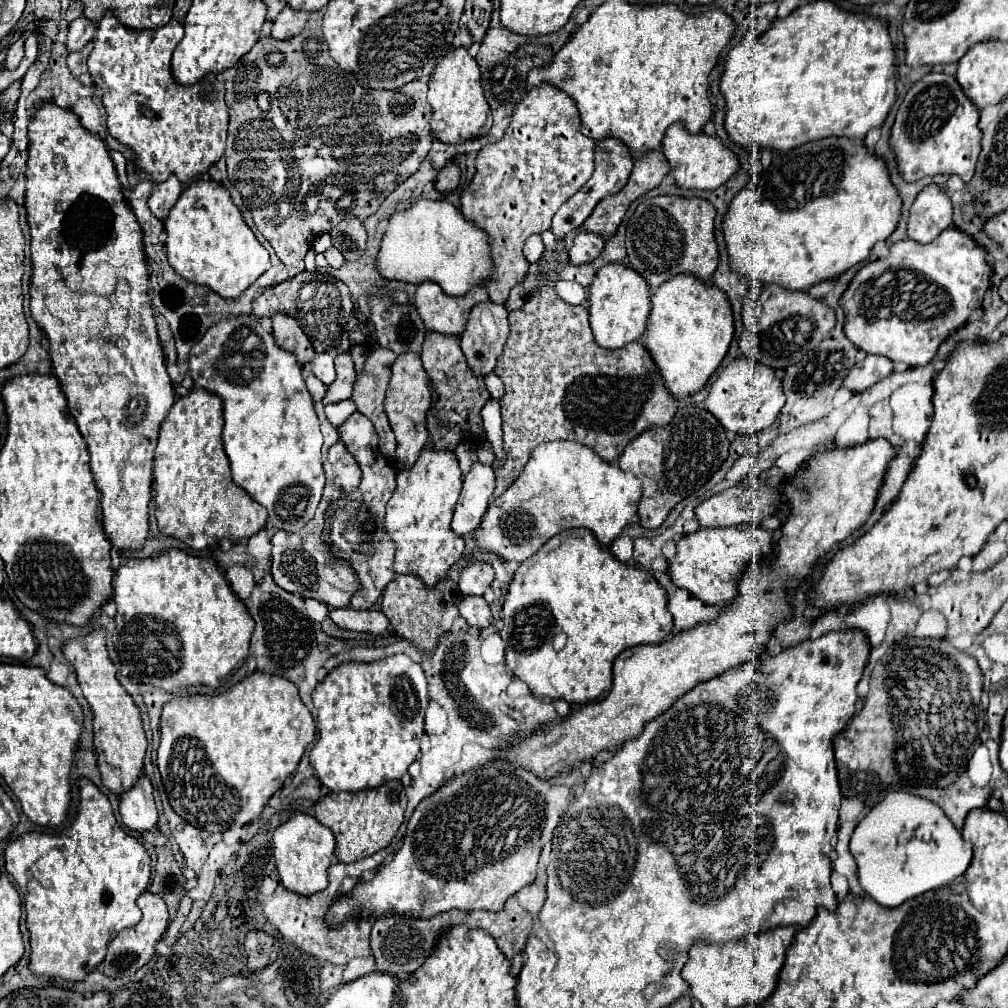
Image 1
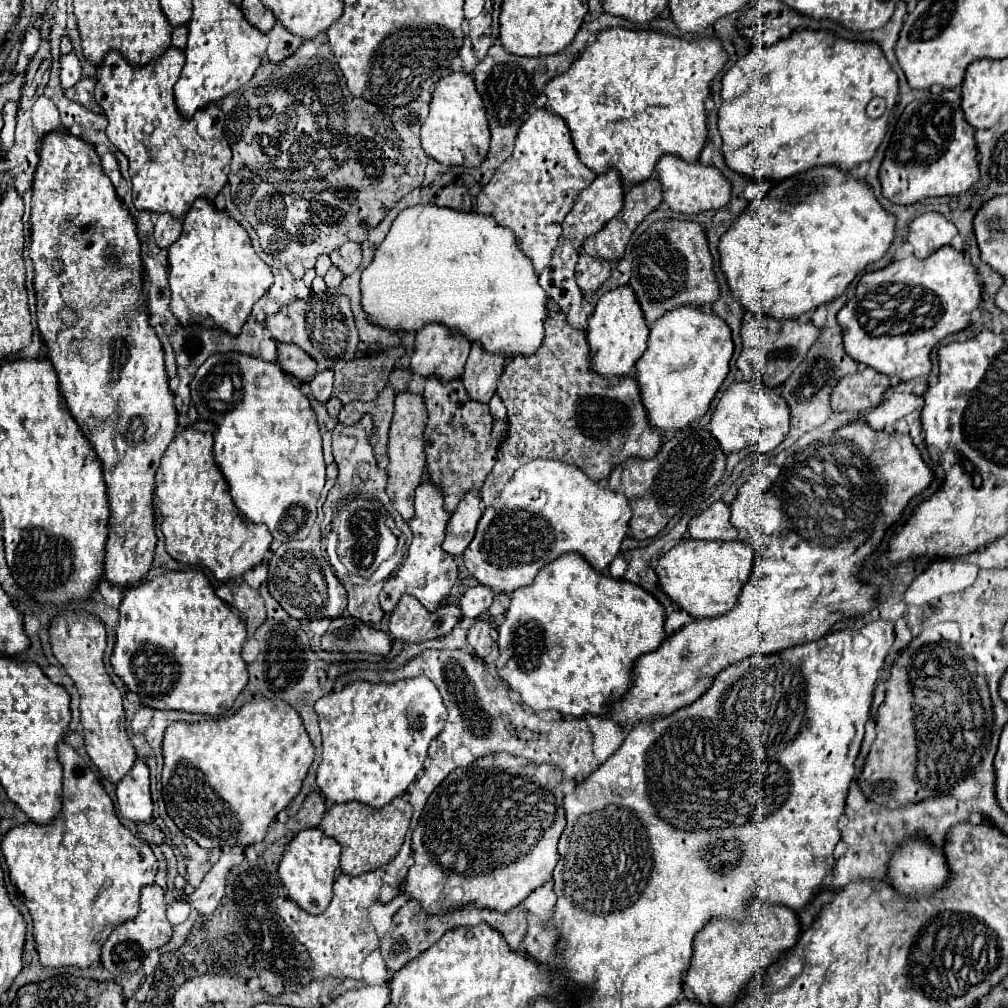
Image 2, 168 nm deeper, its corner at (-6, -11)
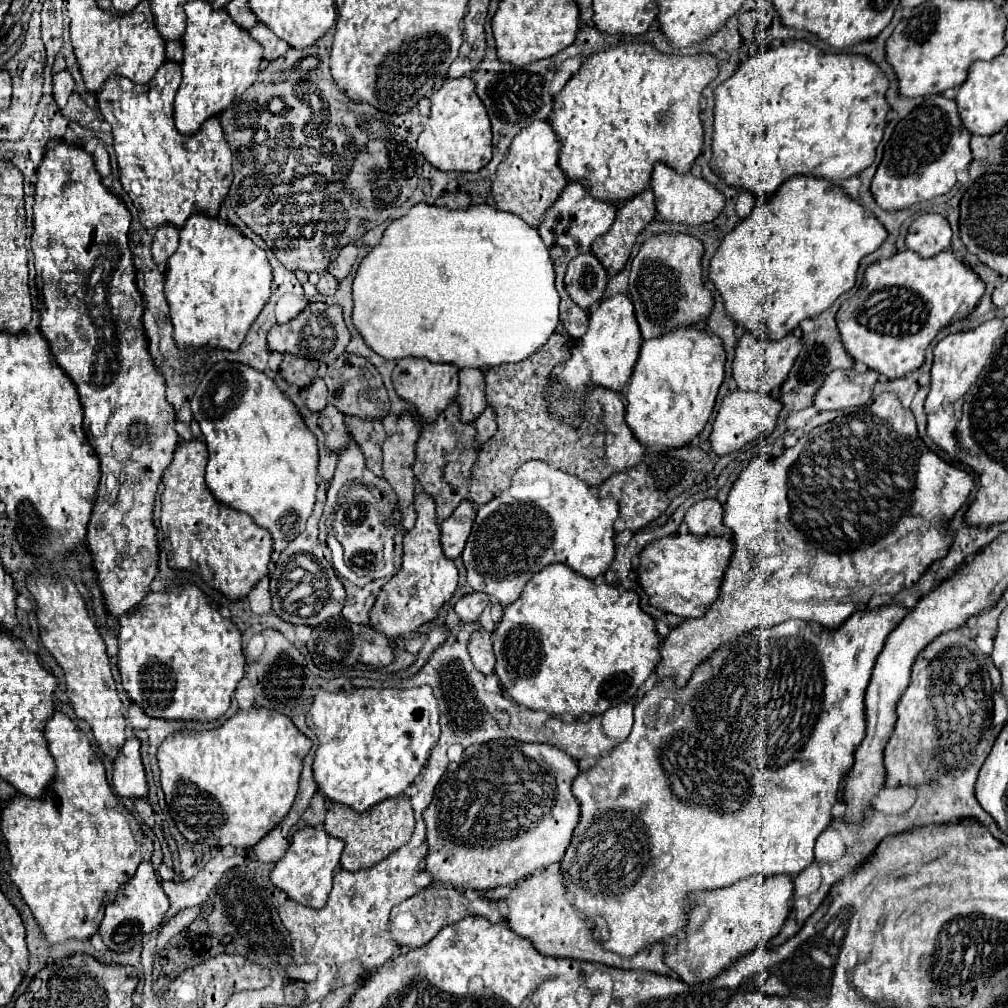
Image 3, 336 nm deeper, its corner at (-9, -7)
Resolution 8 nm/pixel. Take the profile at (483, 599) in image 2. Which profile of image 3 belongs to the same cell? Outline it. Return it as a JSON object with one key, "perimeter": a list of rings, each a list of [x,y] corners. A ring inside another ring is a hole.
{"perimeter":[[[471,592],[471,594],[463,596],[455,604],[455,612],[459,614],[461,622],[477,622],[487,604],[489,604],[487,594],[483,594],[483,592]]]}

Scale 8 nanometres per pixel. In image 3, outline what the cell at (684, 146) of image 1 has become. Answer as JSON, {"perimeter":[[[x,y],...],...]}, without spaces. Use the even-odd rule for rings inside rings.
{"perimeter":[[[655,164],[653,176],[651,176],[651,190],[655,194],[657,212],[667,222],[683,222],[683,224],[695,226],[695,224],[715,220],[725,208],[725,196],[713,184],[709,184],[701,176],[693,176],[691,172],[679,174],[667,164]]]}

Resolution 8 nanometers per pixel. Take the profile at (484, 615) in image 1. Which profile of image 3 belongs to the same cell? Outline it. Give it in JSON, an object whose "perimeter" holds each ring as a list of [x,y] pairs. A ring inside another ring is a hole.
{"perimeter":[[[483,628],[475,630],[471,634],[469,640],[469,654],[473,658],[475,668],[479,668],[479,672],[483,674],[491,674],[495,668],[495,654],[493,654],[493,642],[491,642],[491,634]]]}

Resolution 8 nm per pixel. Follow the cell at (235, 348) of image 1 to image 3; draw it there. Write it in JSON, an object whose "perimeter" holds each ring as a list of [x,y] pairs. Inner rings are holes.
{"perimeter":[[[223,360],[213,364],[213,368],[199,382],[191,398],[191,410],[209,448],[205,480],[213,494],[223,504],[249,514],[259,526],[271,532],[273,540],[295,540],[305,530],[307,518],[313,514],[319,474],[317,438],[307,428],[297,406],[265,372],[259,372],[241,362]]]}

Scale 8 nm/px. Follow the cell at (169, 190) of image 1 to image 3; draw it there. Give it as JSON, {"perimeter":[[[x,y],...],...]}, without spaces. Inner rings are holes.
{"perimeter":[[[163,224],[157,228],[155,232],[155,238],[153,238],[153,246],[151,246],[151,252],[153,252],[153,260],[163,266],[171,252],[175,252],[177,248],[177,242],[179,242],[179,230],[171,224]]]}

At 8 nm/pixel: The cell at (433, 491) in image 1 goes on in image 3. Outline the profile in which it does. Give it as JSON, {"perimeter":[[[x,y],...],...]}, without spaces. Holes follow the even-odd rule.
{"perimeter":[[[421,492],[415,496],[415,510],[417,510],[417,522],[403,540],[401,572],[397,572],[381,588],[379,600],[375,602],[375,608],[371,612],[373,628],[383,632],[387,638],[411,634],[421,624],[433,620],[437,616],[441,604],[445,604],[457,588],[455,562],[449,560],[441,550],[435,500],[431,496],[427,496],[425,492]]]}

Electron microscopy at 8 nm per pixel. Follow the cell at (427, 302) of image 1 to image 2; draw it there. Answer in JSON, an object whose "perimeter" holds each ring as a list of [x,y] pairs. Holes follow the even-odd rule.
{"perimeter":[[[428,324],[416,334],[410,370],[422,378],[436,376],[440,382],[458,380],[464,372],[468,352],[470,344],[466,338],[452,334],[442,324]]]}

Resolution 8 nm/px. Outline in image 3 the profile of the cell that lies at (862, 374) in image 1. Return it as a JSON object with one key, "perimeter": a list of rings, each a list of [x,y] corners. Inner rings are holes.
{"perimeter":[[[837,370],[827,376],[819,392],[815,394],[815,408],[821,410],[855,410],[869,404],[873,388],[879,380],[875,370],[855,372]]]}

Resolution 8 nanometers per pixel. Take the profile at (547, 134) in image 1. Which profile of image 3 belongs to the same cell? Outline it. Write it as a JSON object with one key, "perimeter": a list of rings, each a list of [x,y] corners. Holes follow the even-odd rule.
{"perimeter":[[[535,120],[511,142],[509,154],[497,168],[497,178],[491,186],[491,196],[499,210],[513,212],[521,216],[531,228],[539,228],[545,212],[561,196],[563,188],[569,184],[569,178],[559,168],[559,148],[561,140],[549,120]]]}

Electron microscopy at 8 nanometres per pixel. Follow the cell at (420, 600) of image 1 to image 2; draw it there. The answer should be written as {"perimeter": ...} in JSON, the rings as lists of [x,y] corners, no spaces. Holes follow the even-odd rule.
{"perimeter":[[[402,596],[390,616],[390,634],[396,640],[422,642],[450,634],[460,620],[458,606],[440,606],[436,612],[428,612],[414,596]]]}

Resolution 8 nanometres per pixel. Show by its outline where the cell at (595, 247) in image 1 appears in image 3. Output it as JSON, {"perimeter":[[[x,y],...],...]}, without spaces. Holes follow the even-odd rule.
{"perimeter":[[[579,254],[571,260],[565,274],[565,290],[581,308],[591,308],[601,300],[609,274],[593,254]]]}

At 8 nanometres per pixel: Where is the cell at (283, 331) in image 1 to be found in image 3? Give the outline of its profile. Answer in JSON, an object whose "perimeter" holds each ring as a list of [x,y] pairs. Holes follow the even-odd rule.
{"perimeter":[[[283,354],[281,362],[281,374],[289,384],[297,384],[299,388],[305,388],[311,384],[311,380],[317,376],[319,362],[309,358],[299,358],[293,354]]]}

